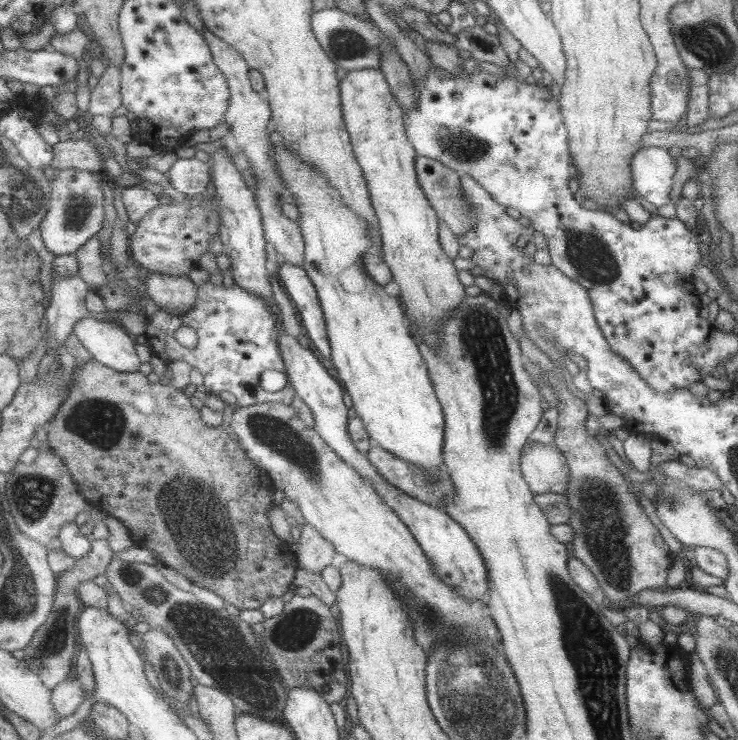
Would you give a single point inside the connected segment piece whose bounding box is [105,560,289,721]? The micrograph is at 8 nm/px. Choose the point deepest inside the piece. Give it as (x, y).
(223, 651)

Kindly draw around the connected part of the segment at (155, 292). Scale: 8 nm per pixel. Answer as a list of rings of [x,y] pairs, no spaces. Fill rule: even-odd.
[[[157,271],[145,273],[144,279],[150,298],[167,313],[187,313],[199,300],[197,284],[187,275],[171,276]]]

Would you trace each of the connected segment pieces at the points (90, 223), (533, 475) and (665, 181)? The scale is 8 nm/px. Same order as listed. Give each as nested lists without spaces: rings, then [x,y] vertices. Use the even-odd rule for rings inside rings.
[[[74,168],[56,170],[52,181],[50,209],[43,219],[40,233],[46,248],[56,256],[52,263],[55,273],[64,277],[79,274],[79,260],[75,256],[77,248],[85,246],[85,242],[103,230],[108,217],[103,194],[103,181],[106,179],[109,178],[105,172],[94,173]]]
[[[554,443],[523,445],[520,472],[529,491],[535,494],[563,493],[568,487],[568,468]]]
[[[639,149],[631,157],[629,168],[633,178],[633,189],[637,195],[656,208],[670,202],[669,191],[673,186],[676,160],[671,158],[667,149]]]

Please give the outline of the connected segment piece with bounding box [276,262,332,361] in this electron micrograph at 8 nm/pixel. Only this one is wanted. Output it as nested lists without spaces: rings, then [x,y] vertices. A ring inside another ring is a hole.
[[[281,262],[276,277],[287,295],[295,302],[314,347],[321,356],[332,361],[326,314],[310,275],[302,266]]]

